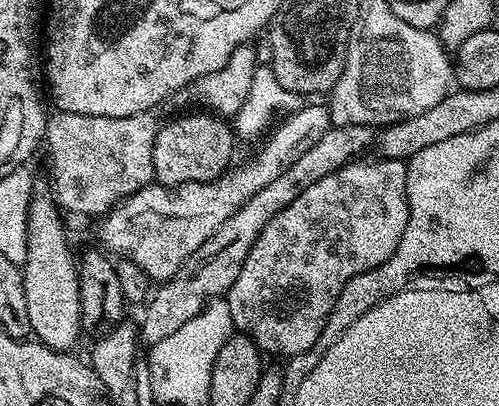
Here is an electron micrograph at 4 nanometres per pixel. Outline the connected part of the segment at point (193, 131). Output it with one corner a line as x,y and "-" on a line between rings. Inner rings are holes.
192,111
189,117
180,117
169,125
161,124
154,143
155,180
165,187
215,181
233,164
232,148
236,144
233,126
203,111

